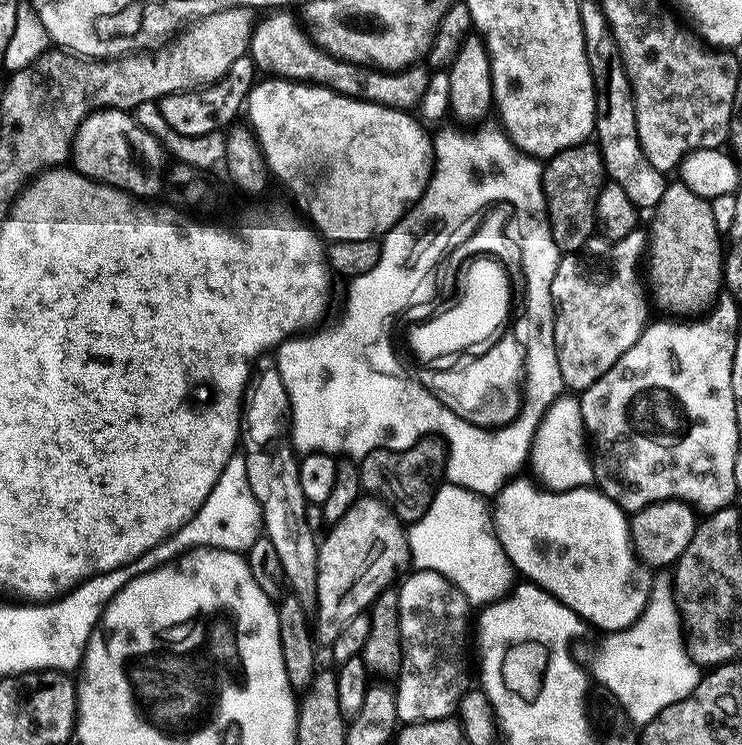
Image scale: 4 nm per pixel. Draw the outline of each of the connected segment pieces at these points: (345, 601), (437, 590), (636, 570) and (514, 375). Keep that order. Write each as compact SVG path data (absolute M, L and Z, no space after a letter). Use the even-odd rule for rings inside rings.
M361 498L323 533L324 540L322 536L316 549L314 640L317 645L330 646L335 642L352 618L371 608L377 594L391 581L388 579L409 559L405 529L397 515L387 508L379 498Z
M427 570L413 571L413 576L408 576L404 580L404 585L399 585L398 591L400 593L400 668L398 671L398 678L400 681L395 681L394 687L396 690L396 701L398 702L398 721L404 724L420 724L423 720L447 720L453 715L460 707L460 699L464 697L465 692L469 691L470 684L468 684L468 640L470 644L470 620L468 624L468 611L470 611L470 605L465 596L452 585L445 576L438 574L437 572L429 572Z
M513 478L495 493L494 531L513 569L525 581L543 588L580 617L611 634L629 628L644 612L654 587L653 569L639 559L632 547L630 520L624 509L606 493L592 486L570 488L567 492L549 490L535 479Z
M481 351L465 368L456 368L453 372L428 372L422 376L422 383L436 393L438 402L442 402L446 410L479 428L491 430L510 423L520 415L525 371L524 362L508 362L496 358L496 354Z

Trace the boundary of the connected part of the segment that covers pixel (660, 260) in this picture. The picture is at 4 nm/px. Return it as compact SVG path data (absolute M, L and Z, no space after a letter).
M682 182L669 183L665 187L662 198L656 204L652 216L652 228L650 227L650 260L652 256L652 284L656 288L656 296L654 292L654 300L661 304L664 308L669 308L672 314L694 314L698 308L705 308L715 301L718 293L722 288L722 250L720 252L720 236L716 233L716 216L712 213L713 205L707 200L703 200L698 194L694 194L694 190L690 190Z

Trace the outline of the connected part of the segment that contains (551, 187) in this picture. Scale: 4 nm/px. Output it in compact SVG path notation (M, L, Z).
M595 143L575 144L543 165L545 206L548 208L550 234L562 254L579 252L597 231L598 194L606 183L602 154Z

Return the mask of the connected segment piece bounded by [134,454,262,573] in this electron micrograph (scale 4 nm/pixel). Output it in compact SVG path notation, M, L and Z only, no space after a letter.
M233 454L200 509L178 531L165 536L160 543L146 550L148 556L141 554L134 561L134 568L137 573L153 572L156 568L173 563L185 553L191 552L193 548L221 548L227 552L244 554L261 532L260 504L248 485L248 471L244 465L243 455Z

